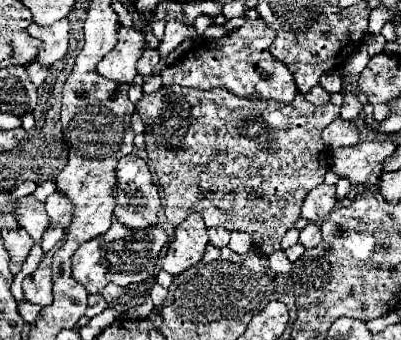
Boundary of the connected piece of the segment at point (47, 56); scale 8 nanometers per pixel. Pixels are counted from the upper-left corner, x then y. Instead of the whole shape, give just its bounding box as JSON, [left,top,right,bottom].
[27,19,69,67]

